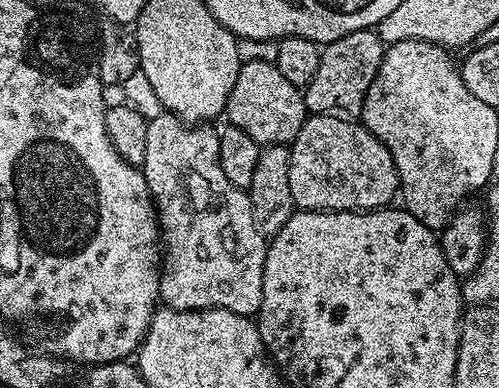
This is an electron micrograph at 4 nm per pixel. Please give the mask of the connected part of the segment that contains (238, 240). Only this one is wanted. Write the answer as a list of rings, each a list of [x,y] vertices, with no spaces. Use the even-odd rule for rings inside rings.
[[[160,111],[157,114],[156,118],[151,118],[148,121],[146,155],[144,156],[142,172],[148,184],[148,190],[152,193],[152,199],[162,230],[162,268],[160,270],[159,300],[170,309],[225,309],[226,311],[234,311],[243,317],[252,317],[259,314],[260,304],[262,303],[262,283],[264,282],[264,264],[268,254],[268,245],[266,244],[264,234],[258,231],[258,227],[254,223],[252,204],[247,192],[234,187],[234,183],[230,183],[230,179],[226,179],[226,174],[222,171],[222,163],[218,159],[218,135],[216,134],[216,129],[204,123],[185,123],[180,118],[175,117],[173,113],[167,111]]]

